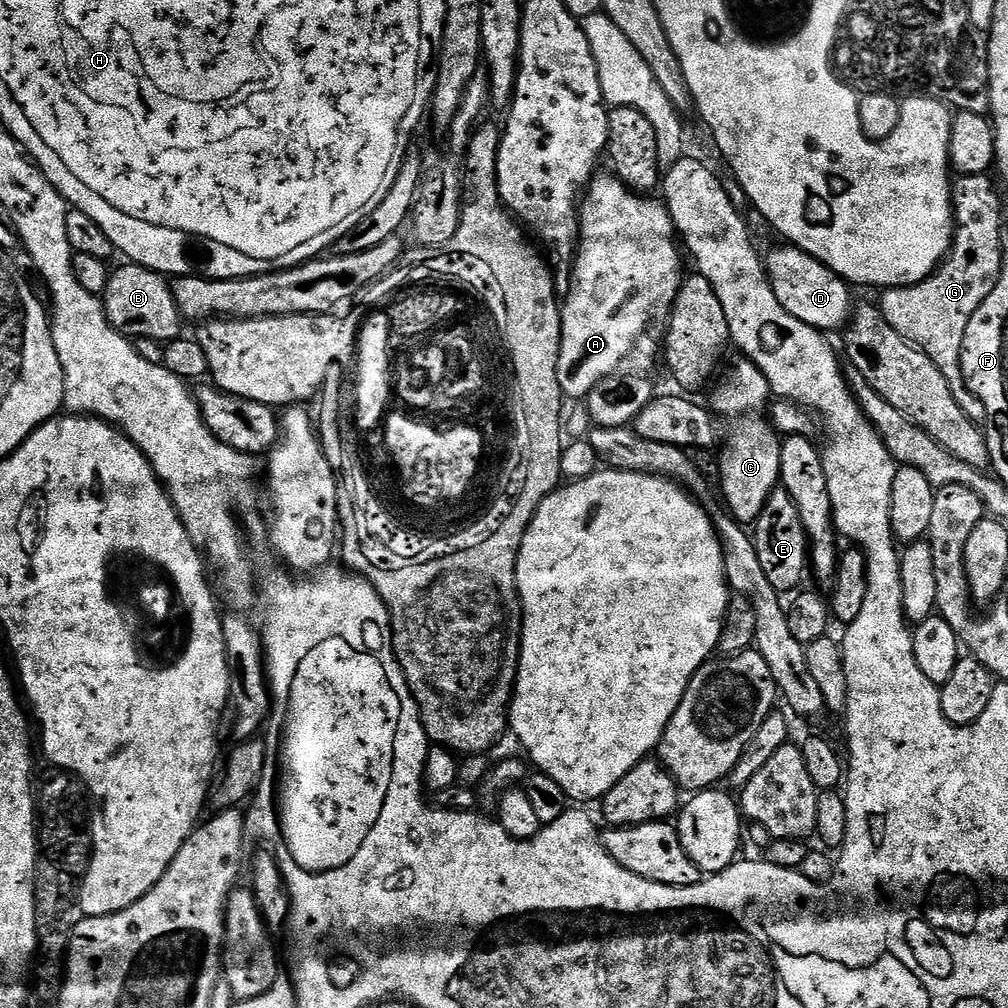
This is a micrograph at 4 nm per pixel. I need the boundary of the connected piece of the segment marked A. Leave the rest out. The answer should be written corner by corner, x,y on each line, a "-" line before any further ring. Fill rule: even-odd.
593,175
592,183
583,193
582,203
578,208
580,253
576,256
576,266
572,270
572,289
569,290
568,297
563,297
560,309
562,342
558,382
568,398
588,397
600,382
621,371
620,363
635,350
648,323
659,312
667,313
672,308
686,277
684,264
680,261
678,233
672,215
668,213
667,204
632,191
615,175
600,175

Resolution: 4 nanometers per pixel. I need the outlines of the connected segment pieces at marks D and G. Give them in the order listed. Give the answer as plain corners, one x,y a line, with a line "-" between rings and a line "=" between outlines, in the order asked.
795,246
783,247
774,249
769,256
766,256
768,279
772,282
772,289
778,298
778,302
782,302
784,309
790,314
794,314
794,318
798,318
798,322
806,322
812,328
821,330
829,330
828,328
843,329
849,323
854,311
852,296
848,293
850,291
849,285
837,272
831,272
822,262
818,262
813,256
806,254
800,248
=
970,174
969,176
957,175
953,179
952,214
955,228
951,252
944,257
943,264
922,282
911,284
910,286
902,286
901,288
885,288
879,293
880,300
878,299
878,307
886,318
886,322
890,322
890,326
894,326
894,330
898,330
898,334
902,334
902,338
906,338
906,342
910,342
918,350
922,350
926,354
926,358
930,358
930,362
934,362
934,366
938,366
938,370
942,370
942,378
946,378
946,383
950,386
950,394
954,394
954,402
958,402
958,406
962,410
962,414
966,414
966,418
970,418
978,425
983,425
986,421
986,406
982,406
982,398
978,398
978,394
974,394
969,390
964,381
964,375
962,374
962,342
966,338
966,326
970,326
970,318
974,318
974,310
978,310
978,306
982,306
982,302
986,302
986,298
990,298
990,290
994,290
994,286
1002,274
1002,238
1006,235
1004,228
1004,204
1000,201
999,190
996,189
997,181
995,179
992,181
992,178
988,174

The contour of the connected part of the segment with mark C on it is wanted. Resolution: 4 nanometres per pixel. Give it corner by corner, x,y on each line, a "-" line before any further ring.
736,354
726,364
719,369
718,379
710,388
710,408
722,421
724,431
722,447
719,449
720,492
728,503
726,508
732,519
741,526
752,526
762,514
770,494
780,484
782,440
772,429
771,419
766,415
770,408
770,389
766,374
762,374
754,361
743,354

